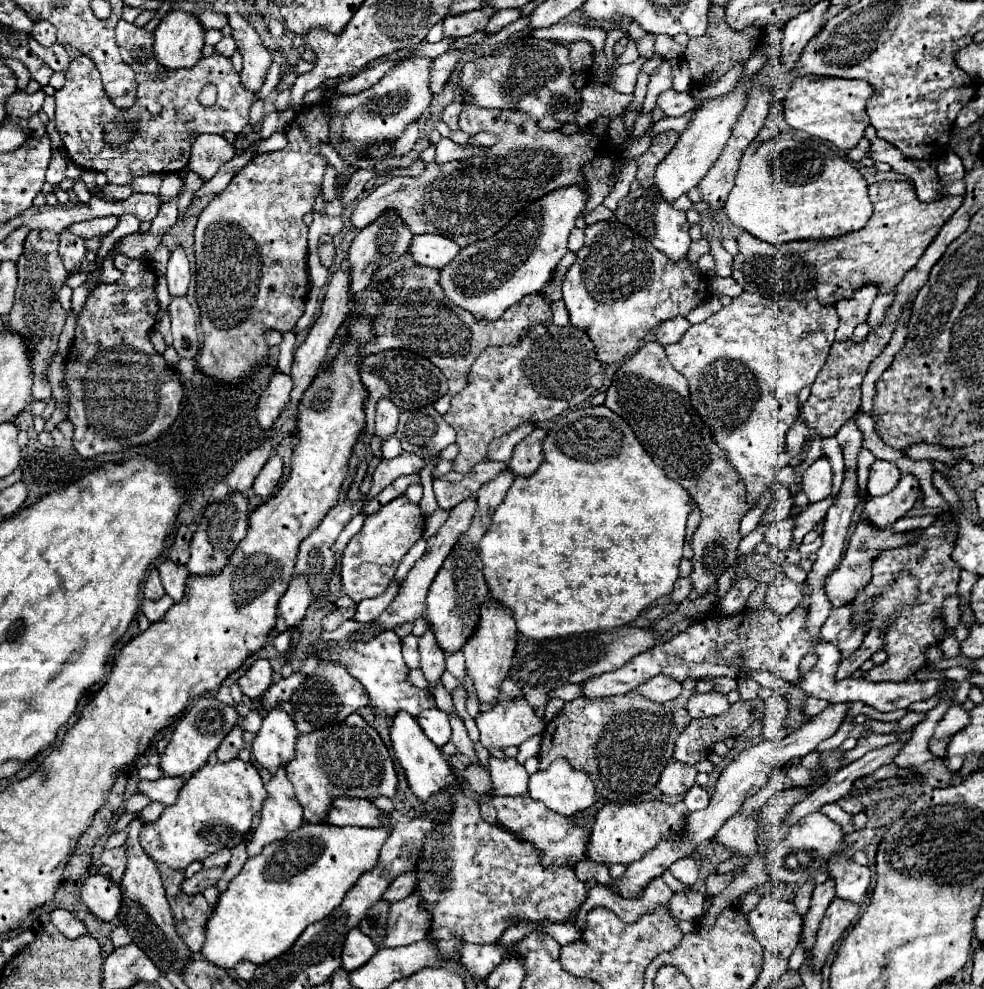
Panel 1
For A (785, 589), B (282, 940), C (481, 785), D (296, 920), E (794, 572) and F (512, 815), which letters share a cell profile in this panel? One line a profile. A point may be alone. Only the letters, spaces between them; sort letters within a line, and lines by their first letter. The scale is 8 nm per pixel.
A
B D
C
E
F

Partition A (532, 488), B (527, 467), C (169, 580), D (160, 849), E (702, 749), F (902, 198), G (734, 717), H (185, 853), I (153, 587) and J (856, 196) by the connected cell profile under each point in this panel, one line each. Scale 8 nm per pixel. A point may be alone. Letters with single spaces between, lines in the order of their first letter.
A
B
C
D H
E G
F
I
J

